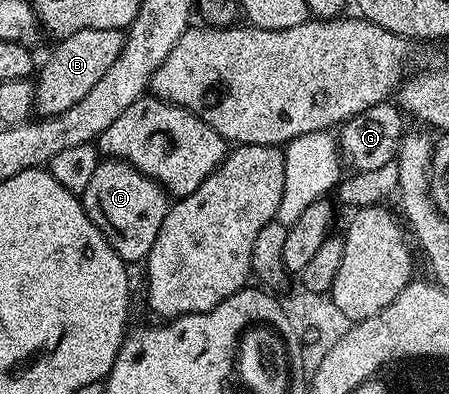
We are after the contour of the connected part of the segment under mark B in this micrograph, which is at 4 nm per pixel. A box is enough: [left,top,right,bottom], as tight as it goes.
[34,29,125,119]

